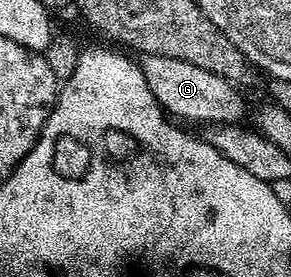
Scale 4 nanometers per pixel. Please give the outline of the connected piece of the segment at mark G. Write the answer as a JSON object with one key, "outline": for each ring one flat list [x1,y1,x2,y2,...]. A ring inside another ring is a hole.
{"outline":[[160,54,140,55,138,62,151,93,167,114,200,121,202,125,240,123,243,120,246,111,243,92,216,73,210,73,180,58,162,57]]}

